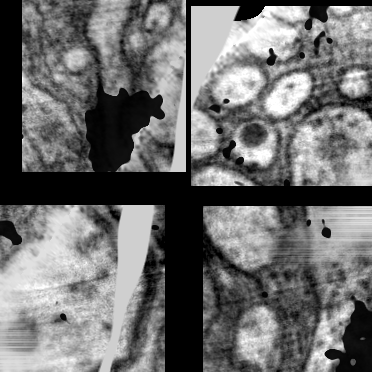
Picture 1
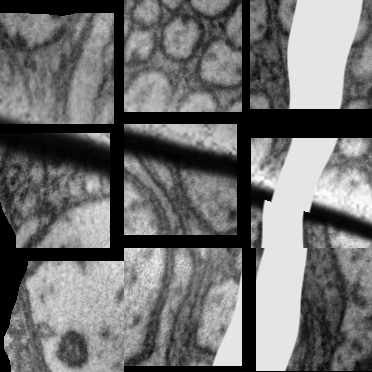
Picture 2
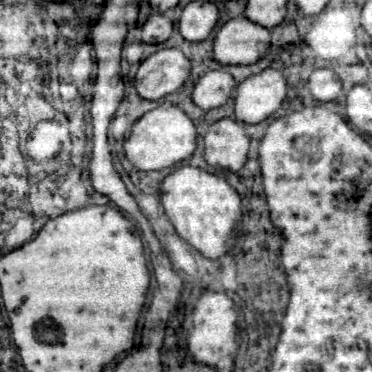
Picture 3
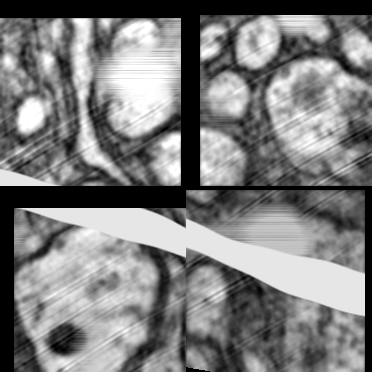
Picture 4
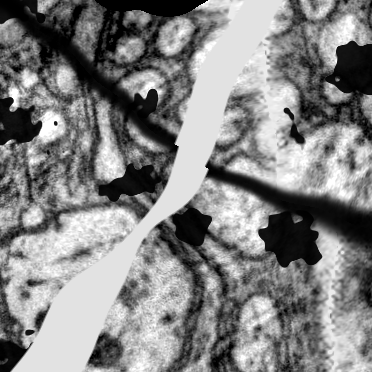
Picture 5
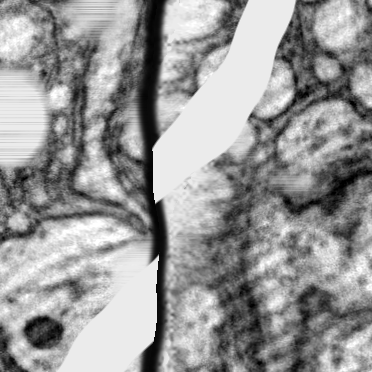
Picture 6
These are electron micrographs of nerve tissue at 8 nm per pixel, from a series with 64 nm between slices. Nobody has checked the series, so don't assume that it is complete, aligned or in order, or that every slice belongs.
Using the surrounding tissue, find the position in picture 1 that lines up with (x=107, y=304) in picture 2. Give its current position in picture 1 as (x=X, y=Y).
(x=60, y=295)

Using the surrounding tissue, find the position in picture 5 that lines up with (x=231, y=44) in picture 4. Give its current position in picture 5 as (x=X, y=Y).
(x=254, y=130)

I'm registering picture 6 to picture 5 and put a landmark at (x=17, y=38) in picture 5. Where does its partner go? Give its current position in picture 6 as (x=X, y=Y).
(x=20, y=57)

